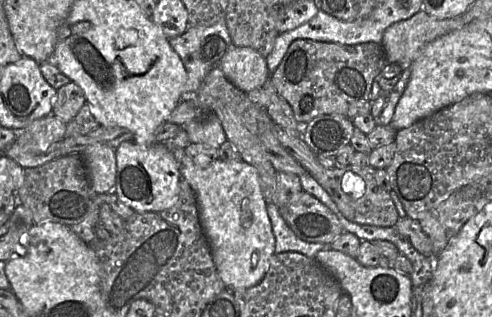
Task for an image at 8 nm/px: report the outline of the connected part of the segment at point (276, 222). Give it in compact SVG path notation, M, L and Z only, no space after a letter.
M268 203L266 210L275 237L275 253L298 252L315 258L320 250L331 249L328 244L311 243L300 239L287 225L274 203Z

